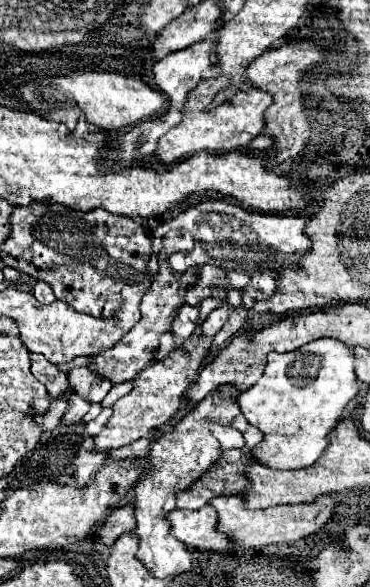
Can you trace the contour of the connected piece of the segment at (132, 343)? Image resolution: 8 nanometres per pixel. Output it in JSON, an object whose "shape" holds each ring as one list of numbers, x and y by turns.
{"shape":[[173,229,165,239,163,239,163,251,159,255,159,273,157,277,153,279,153,285,147,289,143,301,141,301,141,321,135,325,135,329,131,329,129,333,125,333,111,349,107,351,101,351,97,355,91,355,91,363,87,365,91,369,93,375,99,375,99,377,105,377,109,379,113,385,115,383,125,383,125,381,133,381,135,375,139,371,143,371,143,367,147,367,153,359,153,351,157,349,159,345,159,337,171,329,171,323,177,315,177,311,185,305,185,293,187,293,187,287,189,283,193,283,197,279,197,275,193,273,193,269,187,269,185,275,181,277,173,277,171,273,171,267,169,267,169,261,167,257,173,253,173,251,191,251,195,245,193,237,189,235,189,231,185,229]]}

